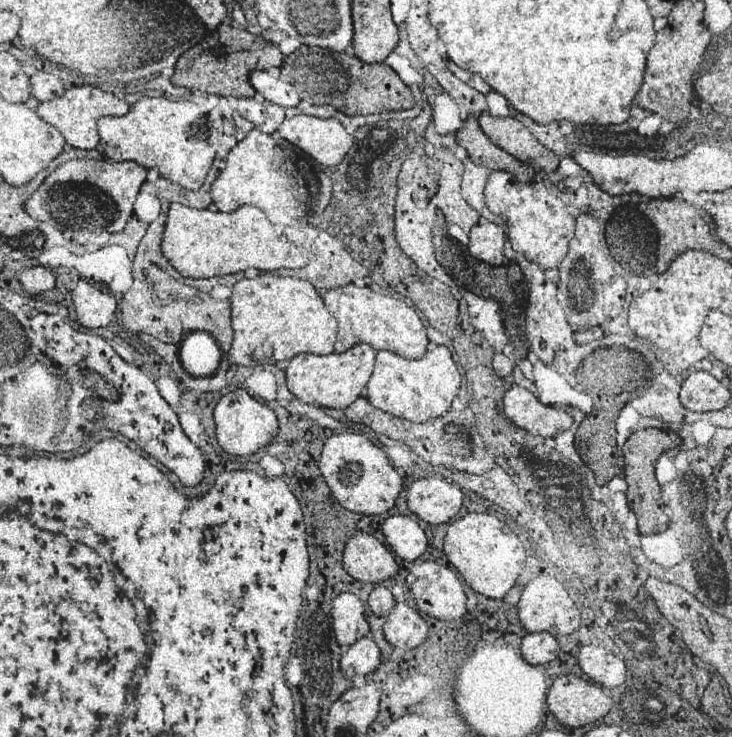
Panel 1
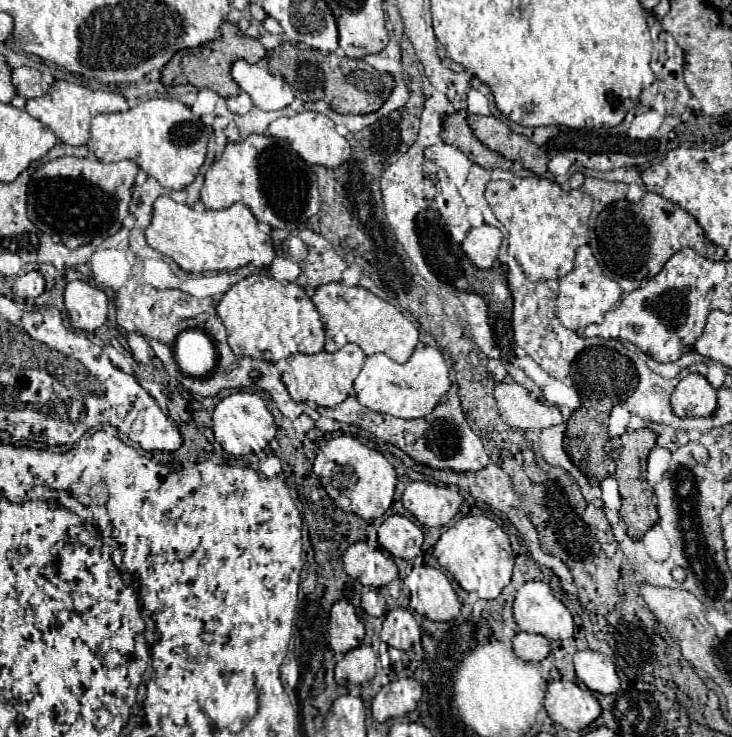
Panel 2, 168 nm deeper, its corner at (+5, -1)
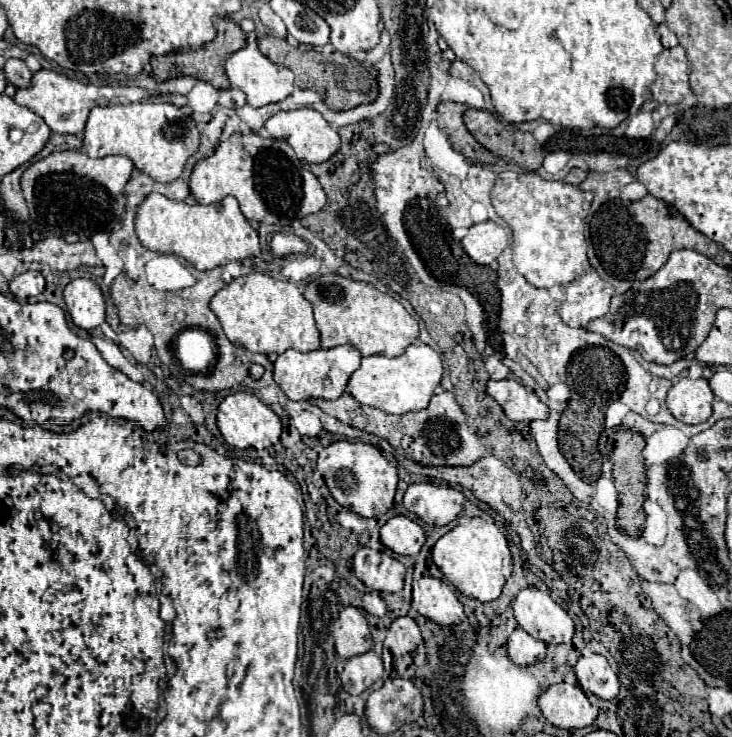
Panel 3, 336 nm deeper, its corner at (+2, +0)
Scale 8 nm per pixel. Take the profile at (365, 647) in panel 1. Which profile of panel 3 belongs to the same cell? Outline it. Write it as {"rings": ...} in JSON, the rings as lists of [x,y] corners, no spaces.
{"rings":[[[369,650],[367,654],[349,658],[339,678],[341,678],[345,692],[361,694],[371,684],[375,684],[379,678],[383,678],[383,662],[373,650]]]}

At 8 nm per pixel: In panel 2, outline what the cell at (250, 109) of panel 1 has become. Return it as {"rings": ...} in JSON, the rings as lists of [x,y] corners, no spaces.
{"rings":[[[240,93],[238,97],[230,97],[228,99],[228,109],[232,113],[236,113],[236,115],[246,115],[252,107],[254,107],[254,103],[246,93]]]}

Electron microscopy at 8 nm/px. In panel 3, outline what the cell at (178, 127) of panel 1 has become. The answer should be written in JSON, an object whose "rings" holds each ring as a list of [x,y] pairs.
{"rings":[[[131,102],[119,106],[95,106],[87,118],[83,132],[83,150],[91,158],[105,158],[113,154],[123,154],[133,160],[135,168],[145,172],[157,182],[171,182],[181,176],[187,158],[199,148],[199,130],[191,116],[185,116],[181,108],[173,104],[155,104],[155,102]]]}

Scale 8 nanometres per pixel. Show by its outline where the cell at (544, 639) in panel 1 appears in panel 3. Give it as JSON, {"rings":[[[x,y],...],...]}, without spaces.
{"rings":[[[517,628],[507,640],[507,654],[517,666],[529,666],[545,658],[545,644]]]}

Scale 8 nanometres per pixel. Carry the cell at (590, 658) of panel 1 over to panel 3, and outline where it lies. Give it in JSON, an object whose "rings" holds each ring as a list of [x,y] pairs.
{"rings":[[[585,652],[575,664],[575,674],[581,688],[597,698],[613,700],[619,694],[619,676],[601,654]]]}

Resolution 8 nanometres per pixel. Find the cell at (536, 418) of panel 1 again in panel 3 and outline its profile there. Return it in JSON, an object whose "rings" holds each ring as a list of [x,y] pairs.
{"rings":[[[505,378],[499,382],[489,380],[487,394],[499,402],[509,420],[531,422],[549,416],[549,408],[537,398],[537,394],[525,390],[525,386],[513,378]]]}

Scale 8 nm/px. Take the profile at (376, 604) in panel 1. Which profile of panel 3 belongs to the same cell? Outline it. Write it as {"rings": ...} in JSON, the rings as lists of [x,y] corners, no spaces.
{"rings":[[[367,592],[365,596],[363,596],[363,610],[365,612],[369,612],[371,616],[379,616],[379,618],[383,618],[385,616],[385,602],[383,602],[383,598],[379,596],[379,592]]]}

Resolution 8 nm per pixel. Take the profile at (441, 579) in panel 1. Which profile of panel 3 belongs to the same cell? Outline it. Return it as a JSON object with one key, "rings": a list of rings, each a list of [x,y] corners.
{"rings":[[[423,576],[421,580],[417,580],[413,584],[413,604],[411,604],[411,608],[417,610],[421,616],[429,618],[431,622],[439,624],[439,626],[453,626],[453,624],[461,624],[465,620],[463,604],[457,600],[455,590],[449,584],[445,584],[443,580],[433,578],[433,576]]]}

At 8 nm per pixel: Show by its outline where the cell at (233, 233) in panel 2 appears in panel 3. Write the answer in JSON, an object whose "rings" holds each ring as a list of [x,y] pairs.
{"rings":[[[151,192],[137,206],[135,232],[147,250],[181,256],[197,270],[211,270],[233,260],[253,258],[261,250],[255,228],[251,228],[239,212],[239,202],[233,196],[225,196],[219,202],[203,206],[169,200],[163,194]]]}

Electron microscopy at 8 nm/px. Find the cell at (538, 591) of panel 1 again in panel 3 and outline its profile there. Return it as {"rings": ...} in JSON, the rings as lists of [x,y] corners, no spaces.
{"rings":[[[525,588],[511,602],[515,620],[533,638],[545,644],[571,642],[575,626],[571,616],[555,604],[547,592],[537,588]]]}

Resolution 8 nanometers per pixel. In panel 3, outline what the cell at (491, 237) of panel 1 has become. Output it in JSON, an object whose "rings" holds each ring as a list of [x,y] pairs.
{"rings":[[[487,220],[473,224],[467,236],[461,240],[463,250],[475,264],[491,264],[507,248],[509,238],[503,226]]]}

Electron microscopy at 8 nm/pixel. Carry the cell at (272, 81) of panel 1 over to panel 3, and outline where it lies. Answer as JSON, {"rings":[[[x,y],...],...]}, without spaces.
{"rings":[[[255,34],[247,36],[247,46],[245,48],[233,52],[227,58],[225,74],[227,74],[227,78],[229,78],[229,82],[233,86],[237,86],[237,88],[241,88],[245,92],[247,104],[251,104],[253,108],[273,104],[273,102],[281,102],[293,92],[293,72],[289,68],[285,68],[283,64],[275,64],[267,56],[263,56],[261,50],[257,48]]]}

